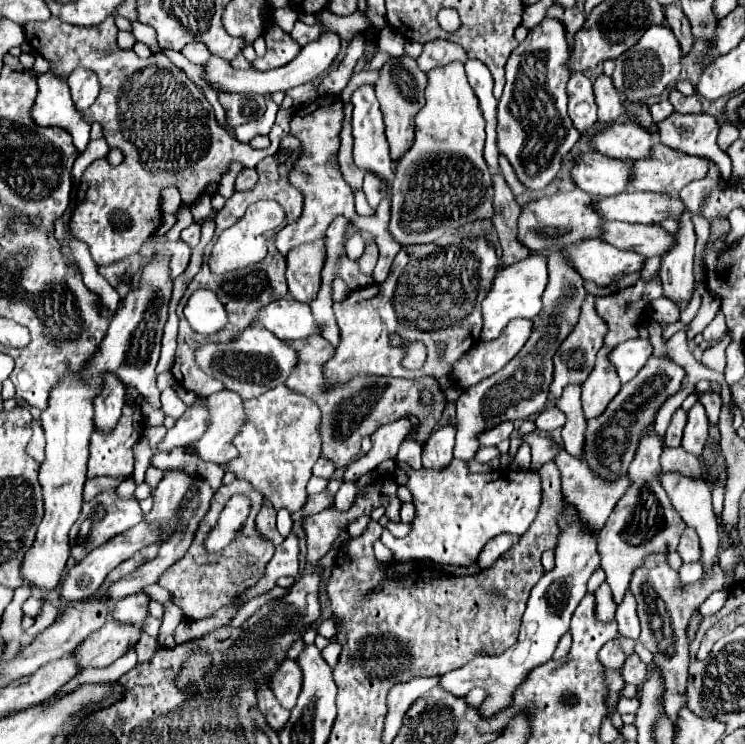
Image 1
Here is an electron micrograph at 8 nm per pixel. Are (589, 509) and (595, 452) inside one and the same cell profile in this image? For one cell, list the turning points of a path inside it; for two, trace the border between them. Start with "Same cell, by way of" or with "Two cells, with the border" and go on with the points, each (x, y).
Two cells, with the border (580, 457), (595, 474), (599, 475), (599, 478), (616, 480), (628, 474)

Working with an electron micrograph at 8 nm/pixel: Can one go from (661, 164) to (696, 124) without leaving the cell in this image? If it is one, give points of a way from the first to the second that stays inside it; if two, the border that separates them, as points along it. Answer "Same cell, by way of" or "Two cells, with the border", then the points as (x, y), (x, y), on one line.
Two cells, with the border (655, 139), (660, 140), (668, 147), (689, 153), (690, 155), (706, 156), (708, 159), (711, 159), (711, 162)

